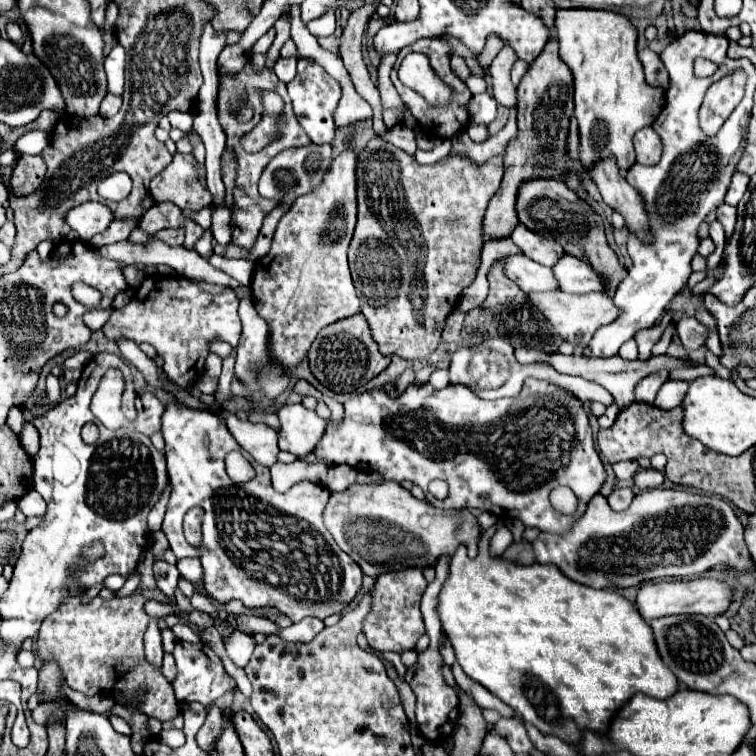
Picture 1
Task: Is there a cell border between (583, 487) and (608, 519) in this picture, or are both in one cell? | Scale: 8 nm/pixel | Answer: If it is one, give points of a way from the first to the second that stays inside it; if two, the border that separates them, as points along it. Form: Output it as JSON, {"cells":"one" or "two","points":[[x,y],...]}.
{"cells":"two","points":[[541,531],[565,533],[584,514],[590,500],[600,493]]}

